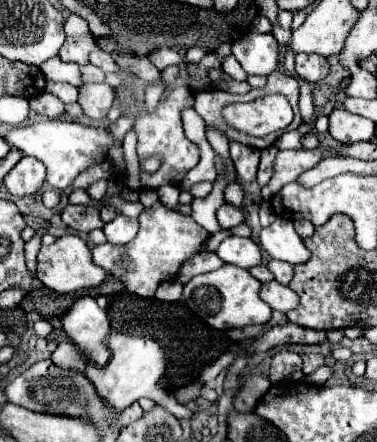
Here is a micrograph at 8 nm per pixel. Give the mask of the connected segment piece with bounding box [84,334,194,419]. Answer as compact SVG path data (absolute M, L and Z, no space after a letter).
M110 334L106 340L106 346L110 350L110 360L106 366L96 366L94 362L86 364L86 376L90 376L90 382L98 388L98 394L120 412L134 404L138 398L146 396L152 398L158 404L166 404L166 410L170 410L178 419L193 418L194 413L186 406L180 406L174 400L168 400L168 394L158 388L158 380L164 376L166 370L166 354L160 348L160 344L152 338L144 336L130 336L130 334Z

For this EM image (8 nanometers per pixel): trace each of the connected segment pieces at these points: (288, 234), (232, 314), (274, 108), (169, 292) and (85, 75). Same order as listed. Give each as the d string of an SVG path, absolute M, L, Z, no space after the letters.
M278 220L262 228L258 234L258 240L260 240L258 242L260 248L270 258L276 258L288 264L302 264L310 258L310 252L304 248L302 238L296 236L296 230L288 220Z
M224 264L214 272L194 276L184 286L184 300L194 314L198 314L216 330L232 330L232 328L242 328L250 324L266 324L270 320L272 310L268 304L260 300L258 296L260 286L262 284L254 276L250 276L248 270Z
M266 94L252 102L228 104L222 110L222 118L228 126L248 134L264 138L272 132L284 130L292 122L292 108L282 94Z
M178 280L160 284L158 292L156 292L156 298L164 300L164 302L176 302L176 300L180 300L180 296L182 296L182 284Z
M84 66L82 68L82 80L84 82L104 82L104 72L96 66Z

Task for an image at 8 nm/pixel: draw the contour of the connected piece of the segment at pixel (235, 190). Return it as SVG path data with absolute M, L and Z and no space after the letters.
M232 182L232 184L226 186L226 190L224 190L224 200L226 200L228 204L240 206L240 204L242 204L242 198L244 198L244 188L242 188L240 182Z

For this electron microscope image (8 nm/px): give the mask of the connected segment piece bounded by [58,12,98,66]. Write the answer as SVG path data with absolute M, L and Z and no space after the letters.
M74 12L68 14L64 22L66 30L66 42L62 46L62 52L58 54L64 62L76 62L76 64L88 64L88 54L98 46L94 36L88 30L86 20Z

